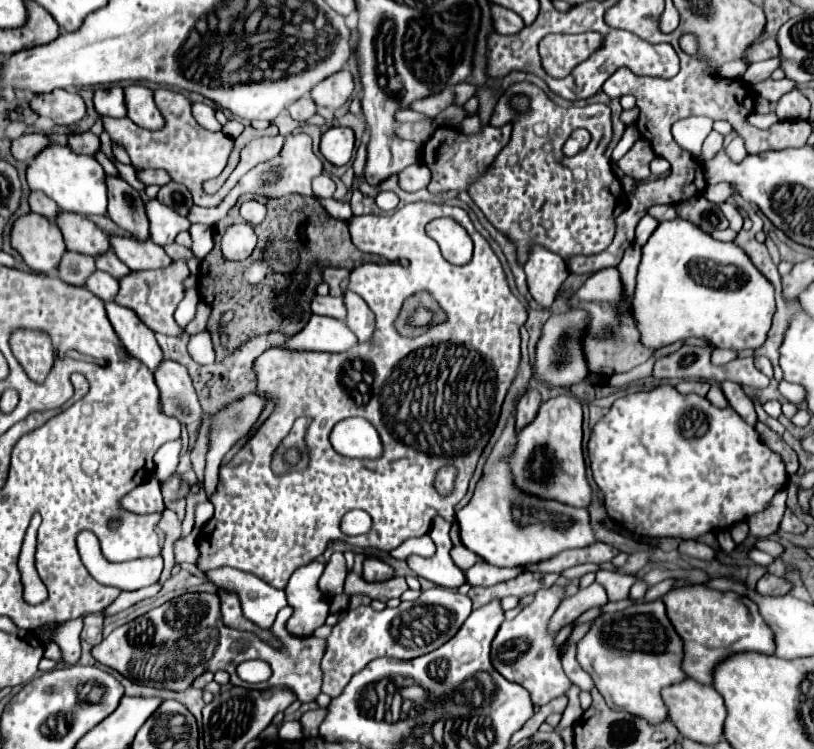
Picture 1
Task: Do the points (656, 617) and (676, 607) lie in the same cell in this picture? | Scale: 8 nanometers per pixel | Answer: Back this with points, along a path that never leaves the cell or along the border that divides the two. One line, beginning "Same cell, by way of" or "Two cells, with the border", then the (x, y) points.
Two cells, with the border (661, 599), (663, 604), (665, 604), (667, 616), (671, 624), (673, 624), (673, 628), (675, 628), (679, 638), (683, 641), (681, 666)

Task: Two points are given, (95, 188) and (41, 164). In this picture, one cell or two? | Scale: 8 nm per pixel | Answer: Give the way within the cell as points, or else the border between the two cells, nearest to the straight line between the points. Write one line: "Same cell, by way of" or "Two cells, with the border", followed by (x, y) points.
Same cell, by way of (67, 179)

